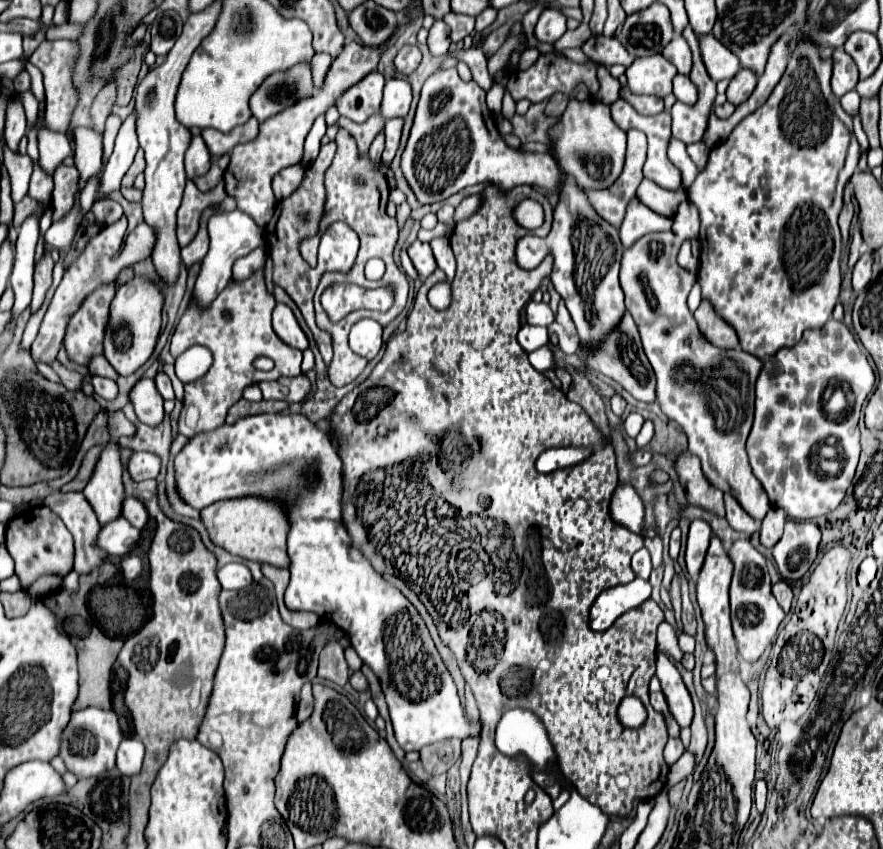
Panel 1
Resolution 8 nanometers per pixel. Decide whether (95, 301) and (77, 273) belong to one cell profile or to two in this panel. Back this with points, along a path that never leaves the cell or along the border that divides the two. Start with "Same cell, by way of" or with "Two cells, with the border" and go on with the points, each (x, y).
Two cells, with the border (63, 345), (66, 326), (72, 314), (82, 305), (84, 298), (99, 285), (115, 281)

